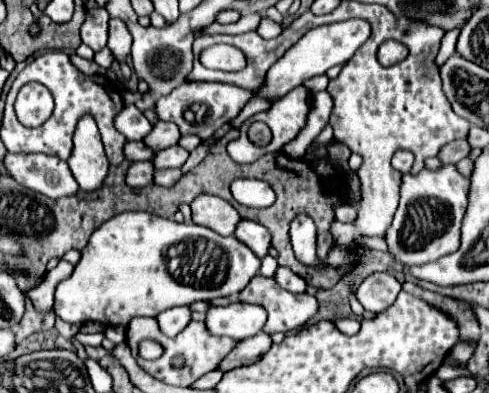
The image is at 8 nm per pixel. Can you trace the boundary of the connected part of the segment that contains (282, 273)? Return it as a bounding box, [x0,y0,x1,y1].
[274,268,306,292]

